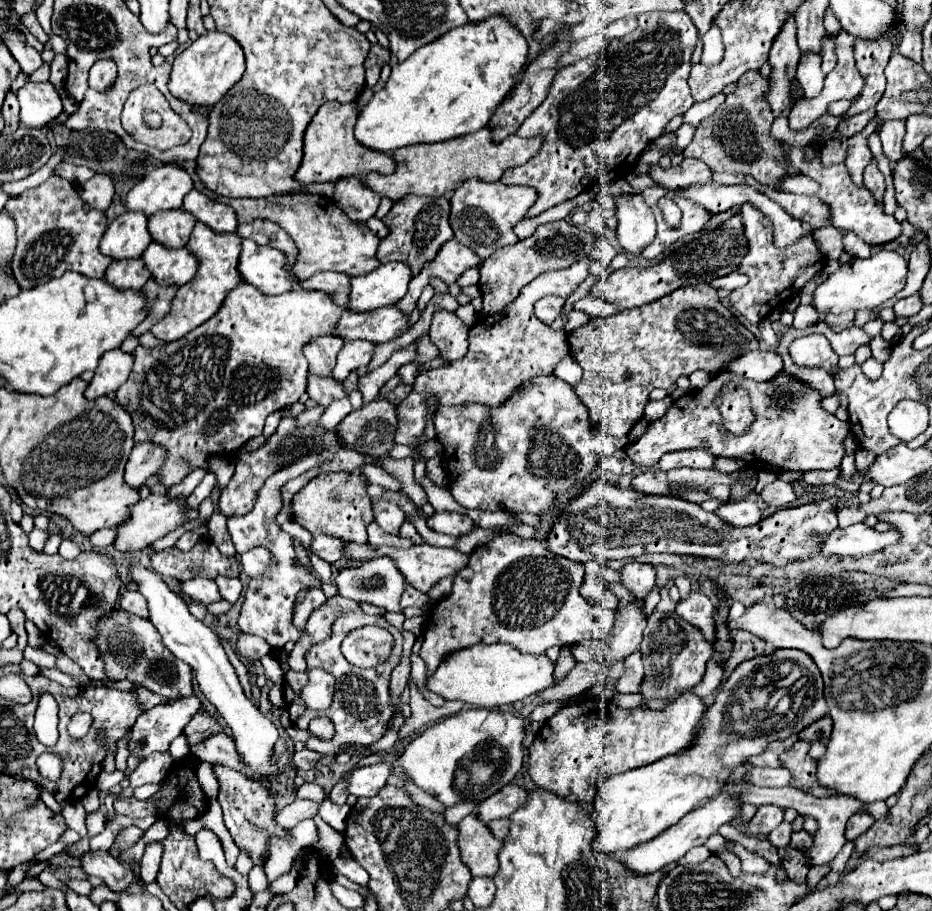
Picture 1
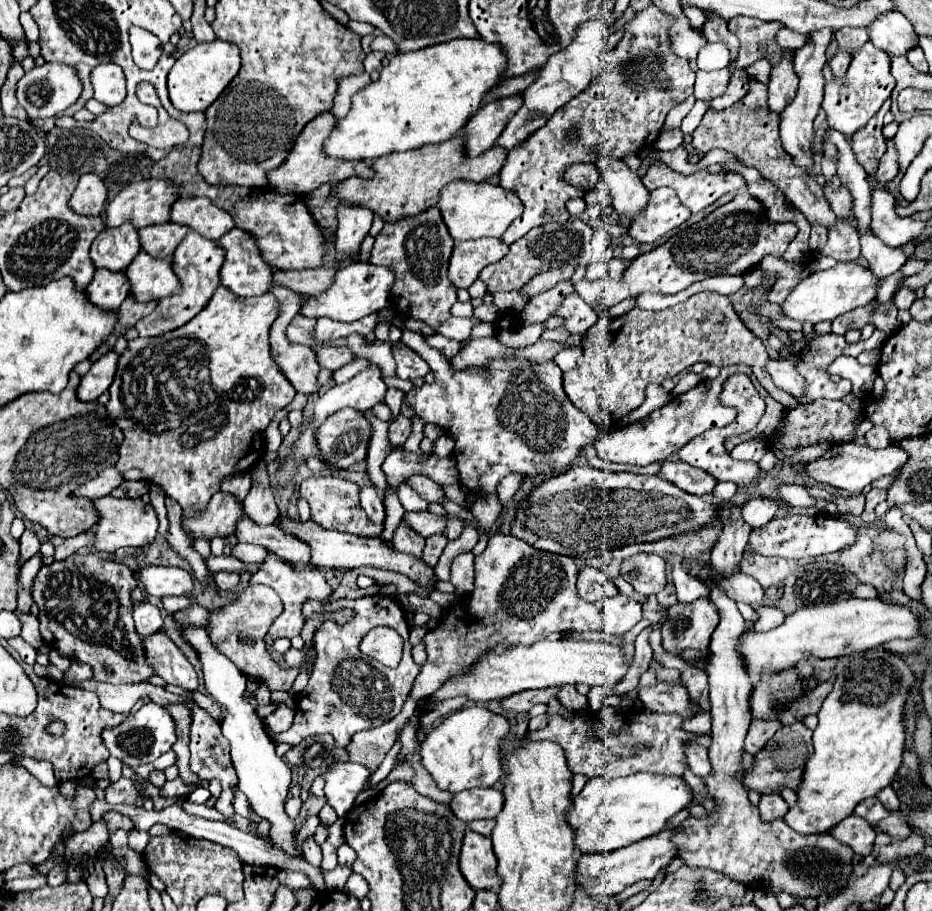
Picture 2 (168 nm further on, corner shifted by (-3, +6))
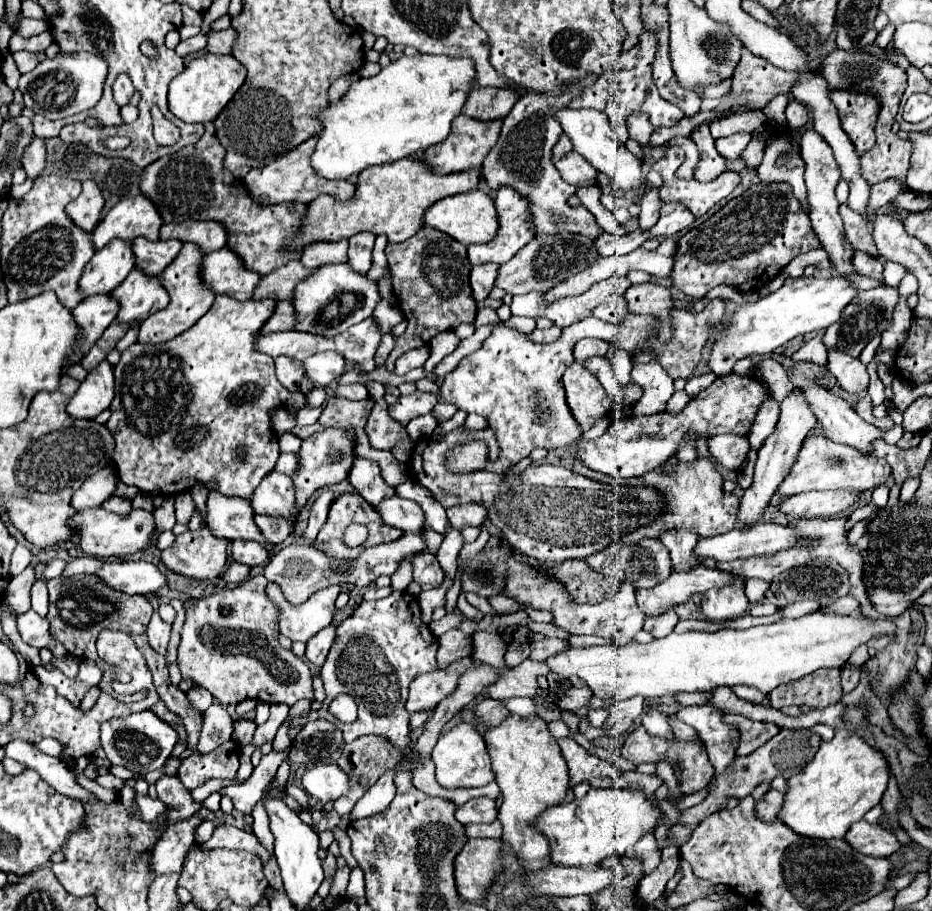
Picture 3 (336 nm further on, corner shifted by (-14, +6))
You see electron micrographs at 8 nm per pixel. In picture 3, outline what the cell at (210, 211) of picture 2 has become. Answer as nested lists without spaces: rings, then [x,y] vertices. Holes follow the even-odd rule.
[[[184,220],[180,224],[164,224],[160,230],[160,238],[178,238],[182,242],[194,242],[202,248],[202,252],[214,252],[226,246],[226,228],[222,222],[214,220]]]

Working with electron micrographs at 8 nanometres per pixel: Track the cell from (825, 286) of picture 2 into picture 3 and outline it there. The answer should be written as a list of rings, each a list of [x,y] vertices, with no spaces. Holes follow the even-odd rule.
[[[842,274],[832,276],[812,276],[812,278],[796,278],[788,280],[776,292],[762,296],[756,304],[746,304],[736,310],[726,330],[722,330],[716,338],[712,356],[710,356],[710,370],[716,376],[726,376],[732,372],[736,360],[746,356],[766,356],[772,350],[784,346],[798,334],[810,334],[816,330],[826,330],[838,318],[842,318],[842,310],[858,296],[858,288]]]

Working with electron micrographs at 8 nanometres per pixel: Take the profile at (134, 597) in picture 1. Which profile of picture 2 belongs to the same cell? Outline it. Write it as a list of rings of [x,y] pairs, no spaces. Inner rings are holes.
[[[141,602],[133,608],[133,618],[135,618],[135,628],[143,636],[151,636],[163,628],[163,618],[157,606],[149,602]]]

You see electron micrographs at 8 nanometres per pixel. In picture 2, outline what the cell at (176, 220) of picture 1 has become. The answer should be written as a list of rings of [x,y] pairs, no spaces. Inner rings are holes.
[[[165,222],[163,226],[147,226],[139,230],[139,244],[141,250],[153,258],[167,258],[175,252],[185,234],[187,234],[185,226]]]

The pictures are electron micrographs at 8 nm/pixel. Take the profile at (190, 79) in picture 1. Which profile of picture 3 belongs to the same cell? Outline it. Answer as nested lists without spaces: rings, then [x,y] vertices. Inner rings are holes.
[[[202,54],[194,58],[174,82],[170,82],[168,104],[170,112],[184,122],[210,122],[216,120],[220,110],[230,102],[246,78],[246,68],[232,54]]]

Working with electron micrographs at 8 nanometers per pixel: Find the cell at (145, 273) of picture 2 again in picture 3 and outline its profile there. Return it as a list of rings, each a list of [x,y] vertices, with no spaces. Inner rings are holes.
[[[138,268],[128,274],[112,296],[120,302],[120,312],[116,318],[120,322],[146,320],[150,314],[162,310],[170,300],[166,288],[162,288],[160,276],[142,274]]]

